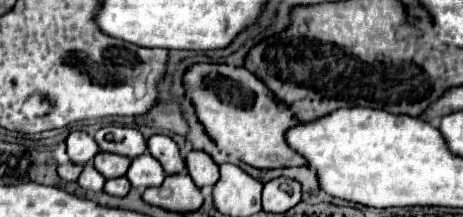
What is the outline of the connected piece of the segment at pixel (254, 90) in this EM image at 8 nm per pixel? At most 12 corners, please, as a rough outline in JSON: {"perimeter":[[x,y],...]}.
{"perimeter":[[201,63],[183,83],[225,155],[307,165],[301,121],[251,71]]}

